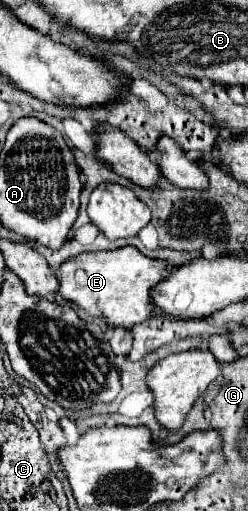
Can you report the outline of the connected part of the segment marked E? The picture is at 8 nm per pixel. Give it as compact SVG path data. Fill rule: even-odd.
M125 246L107 252L79 254L65 260L57 270L59 294L83 308L91 316L103 318L109 326L131 328L153 316L153 302L149 300L149 290L153 284L161 282L171 270L163 260L151 260L143 256L135 246Z

